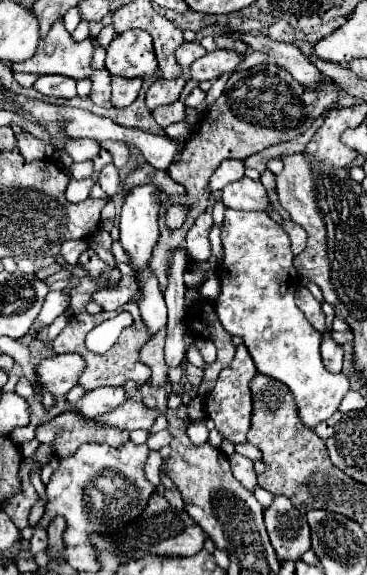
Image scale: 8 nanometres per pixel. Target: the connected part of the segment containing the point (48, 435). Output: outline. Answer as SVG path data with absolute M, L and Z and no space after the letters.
M63 413L57 419L39 425L35 437L39 443L53 445L57 459L65 459L75 455L83 443L105 443L111 447L121 447L125 441L129 441L129 431L119 431L115 427L93 427L77 415Z

